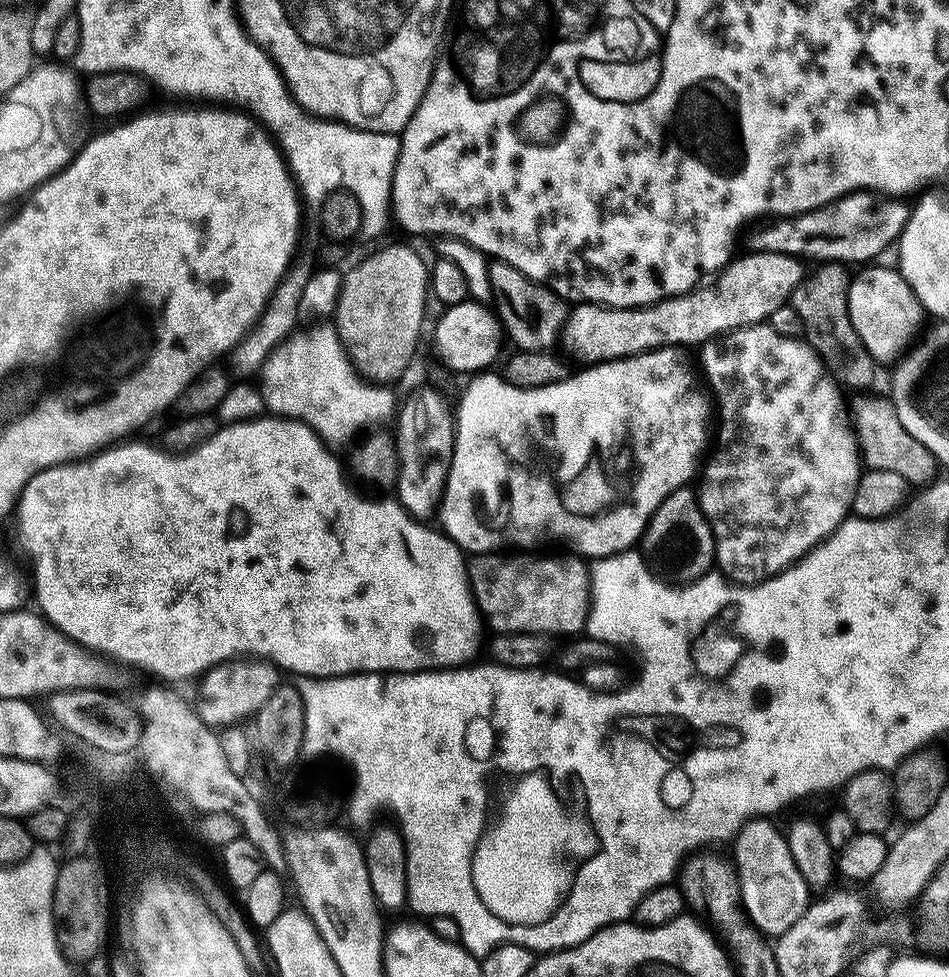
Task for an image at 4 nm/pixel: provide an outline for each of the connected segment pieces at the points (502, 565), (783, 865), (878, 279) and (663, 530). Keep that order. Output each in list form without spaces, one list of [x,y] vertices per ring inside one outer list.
[[[476,554],[467,561],[466,571],[468,583],[472,589],[472,599],[475,600],[478,612],[481,617],[493,629],[496,634],[528,634],[530,636],[564,636],[560,638],[572,638],[585,631],[588,623],[588,612],[592,608],[592,573],[589,565],[579,555],[567,554],[568,556],[532,556],[536,554]]]
[[[753,818],[736,833],[734,867],[740,878],[742,908],[769,938],[781,936],[802,914],[810,903],[810,889],[788,849],[788,837],[772,825],[768,818]]]
[[[864,266],[859,269],[853,284],[847,285],[847,309],[853,329],[857,331],[857,341],[864,345],[865,350],[872,355],[872,359],[877,362],[892,362],[911,343],[913,336],[917,333],[922,317],[922,309],[919,298],[914,294],[914,290],[904,281],[903,276],[895,267],[892,268],[872,268],[876,266]]]
[[[685,486],[671,492],[648,519],[642,537],[647,559],[661,573],[669,572],[664,574],[676,582],[691,582],[705,575],[716,558],[716,539],[712,537],[712,527],[700,509],[699,495],[690,489]]]

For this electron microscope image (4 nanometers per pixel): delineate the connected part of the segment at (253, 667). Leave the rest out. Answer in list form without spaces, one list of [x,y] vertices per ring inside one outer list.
[[[229,662],[218,666],[206,672],[199,681],[199,684],[201,683],[200,701],[195,701],[194,704],[196,715],[200,717],[202,723],[207,724],[213,730],[223,730],[229,725],[239,725],[247,716],[248,719],[255,717],[260,707],[270,698],[270,694],[274,694],[274,690],[282,680],[282,676],[279,675],[281,676],[281,673],[268,662]]]

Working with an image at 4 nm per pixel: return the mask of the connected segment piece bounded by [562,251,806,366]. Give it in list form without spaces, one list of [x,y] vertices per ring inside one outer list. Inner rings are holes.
[[[749,251],[747,255],[748,256],[744,257],[741,255],[739,258],[733,259],[732,263],[715,277],[715,280],[717,279],[716,284],[710,285],[709,288],[703,288],[703,286],[700,286],[691,292],[684,293],[683,296],[672,296],[667,300],[660,300],[657,304],[649,304],[647,308],[606,308],[603,304],[576,304],[568,313],[568,322],[562,333],[563,347],[568,347],[578,359],[586,360],[584,362],[591,366],[594,364],[603,364],[606,360],[623,360],[625,356],[637,356],[643,352],[653,352],[655,348],[688,346],[684,344],[696,344],[695,346],[702,346],[706,341],[716,340],[729,332],[736,331],[737,328],[748,328],[751,324],[763,324],[770,318],[770,314],[774,314],[774,310],[778,310],[779,307],[787,305],[789,301],[791,301],[793,293],[805,283],[806,273],[804,274],[804,267],[806,267],[806,264],[803,259],[787,256],[786,254],[778,254],[777,252]]]

